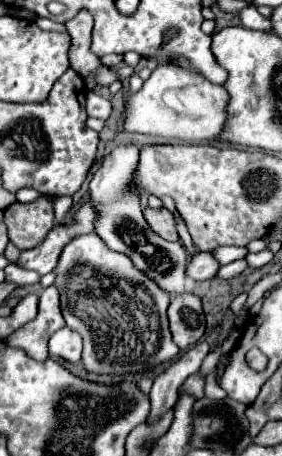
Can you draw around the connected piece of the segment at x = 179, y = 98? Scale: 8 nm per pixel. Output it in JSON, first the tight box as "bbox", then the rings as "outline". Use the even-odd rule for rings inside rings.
{"bbox":[122,65,228,143],"outline":[[[162,65],[126,103],[122,129],[128,133],[144,133],[166,139],[212,143],[218,141],[218,135],[222,133],[226,103],[228,93],[222,85],[214,85],[208,79],[176,65]]]}

